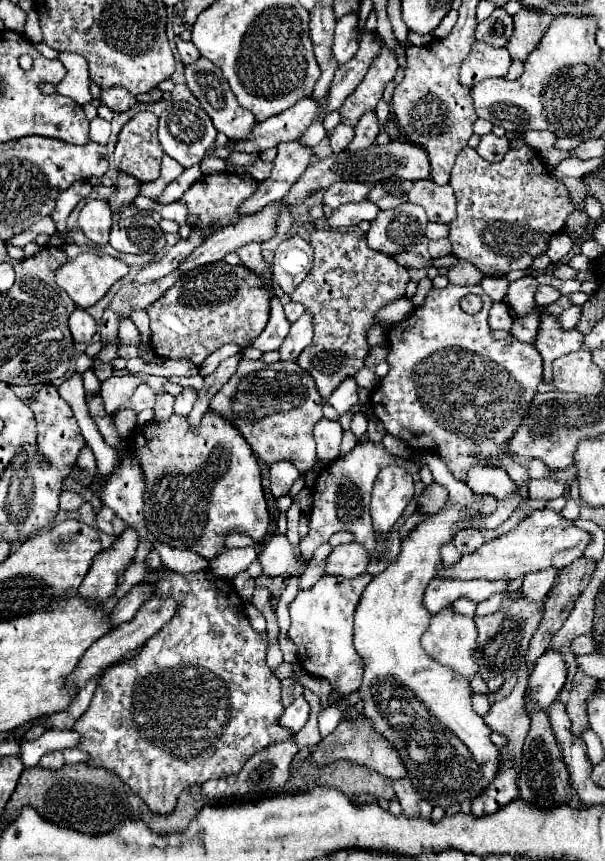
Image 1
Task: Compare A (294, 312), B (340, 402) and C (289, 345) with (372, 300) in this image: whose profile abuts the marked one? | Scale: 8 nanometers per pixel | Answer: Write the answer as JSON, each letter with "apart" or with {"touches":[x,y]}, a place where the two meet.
{"A":{"touches":[299,302]},"B":{"touches":[338,386]},"C":{"touches":[312,336]}}

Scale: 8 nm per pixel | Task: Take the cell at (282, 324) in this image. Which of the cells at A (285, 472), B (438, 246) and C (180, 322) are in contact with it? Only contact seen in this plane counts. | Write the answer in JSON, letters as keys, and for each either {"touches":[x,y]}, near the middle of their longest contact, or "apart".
{"A":"apart","B":"apart","C":{"touches":[267,319]}}

